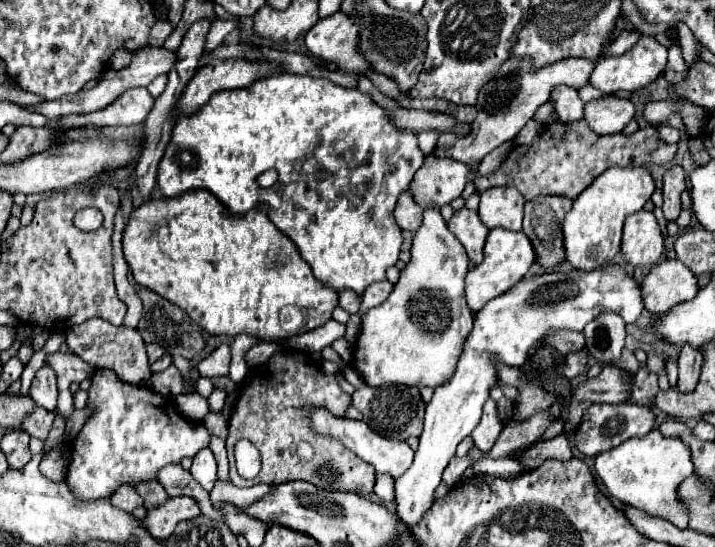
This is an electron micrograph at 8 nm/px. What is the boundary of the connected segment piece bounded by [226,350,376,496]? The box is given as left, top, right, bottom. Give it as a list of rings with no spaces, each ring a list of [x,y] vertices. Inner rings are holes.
[[[284,350],[274,354],[266,364],[260,364],[248,372],[248,378],[238,394],[234,404],[234,412],[228,422],[228,438],[226,450],[230,460],[230,480],[238,488],[250,488],[256,484],[274,484],[290,482],[290,480],[306,480],[314,486],[324,490],[338,490],[338,492],[356,492],[356,494],[370,494],[374,488],[374,468],[360,460],[354,452],[340,446],[340,442],[332,438],[318,436],[310,430],[308,420],[304,418],[308,406],[326,406],[334,416],[344,416],[350,404],[350,394],[344,394],[334,376],[320,374],[320,366],[310,360],[310,354],[302,350]],[[238,440],[250,440],[260,456],[262,456],[262,470],[252,480],[244,480],[236,472],[234,462],[234,444]],[[300,442],[308,442],[314,448],[312,460],[302,460],[296,454],[296,446]]]

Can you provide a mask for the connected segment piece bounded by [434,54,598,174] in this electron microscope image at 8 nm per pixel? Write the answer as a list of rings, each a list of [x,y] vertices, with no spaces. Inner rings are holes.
[[[510,54],[510,58],[498,70],[496,78],[484,84],[478,94],[478,116],[472,122],[472,134],[465,138],[457,138],[455,134],[442,134],[437,140],[434,154],[466,162],[472,166],[472,174],[476,174],[480,160],[502,142],[512,140],[520,132],[520,128],[534,116],[534,112],[548,102],[552,86],[566,84],[576,90],[584,88],[596,66],[596,60],[598,58],[562,58],[560,62],[552,62],[552,66],[532,70],[532,58],[514,58],[514,54]]]

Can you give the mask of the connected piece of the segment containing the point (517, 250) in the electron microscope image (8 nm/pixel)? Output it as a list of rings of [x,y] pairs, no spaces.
[[[496,228],[488,234],[486,246],[484,246],[484,262],[480,266],[474,266],[466,274],[466,300],[472,312],[478,312],[488,300],[504,294],[508,288],[512,288],[516,282],[520,282],[530,266],[536,262],[536,252],[532,248],[530,238],[524,232],[512,232],[504,228]]]

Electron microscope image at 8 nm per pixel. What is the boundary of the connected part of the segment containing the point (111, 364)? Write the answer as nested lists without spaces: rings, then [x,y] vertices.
[[[92,318],[92,320],[86,320],[84,324],[70,328],[66,332],[66,344],[68,344],[70,352],[74,352],[76,356],[80,356],[87,363],[98,369],[116,370],[116,374],[120,378],[124,378],[126,382],[142,384],[142,386],[150,382],[152,372],[150,372],[150,364],[146,358],[146,346],[134,328],[124,328],[124,326],[116,328],[110,322],[104,322],[100,318]]]

